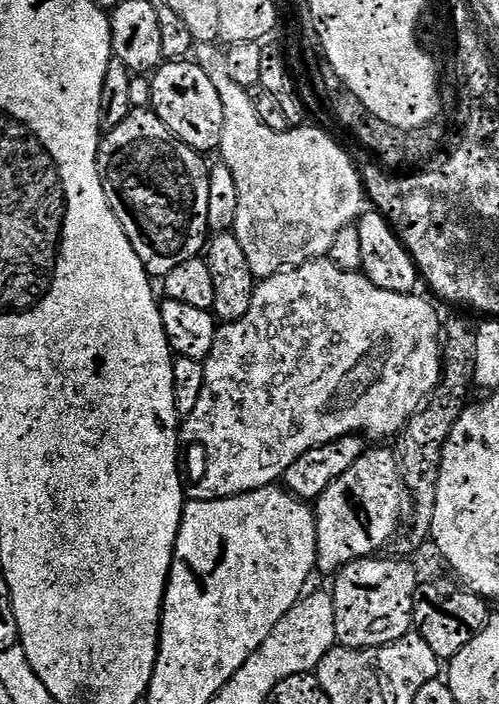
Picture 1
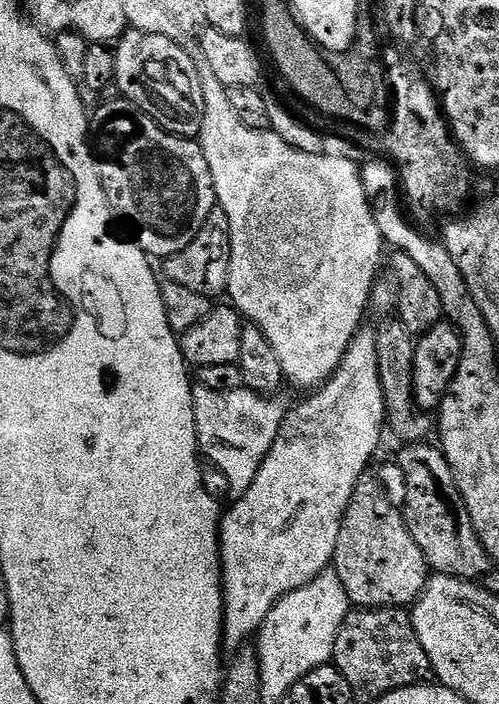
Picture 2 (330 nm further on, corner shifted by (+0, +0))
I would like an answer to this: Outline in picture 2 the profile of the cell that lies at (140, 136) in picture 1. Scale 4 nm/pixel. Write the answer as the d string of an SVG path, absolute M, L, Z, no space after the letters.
M123 98L115 99L106 101L96 113L93 111L88 122L91 147L102 157L102 183L108 211L128 227L127 235L144 251L145 256L173 256L194 242L198 230L213 208L217 207L206 154L195 139L170 134L158 127L137 104L131 104Z

